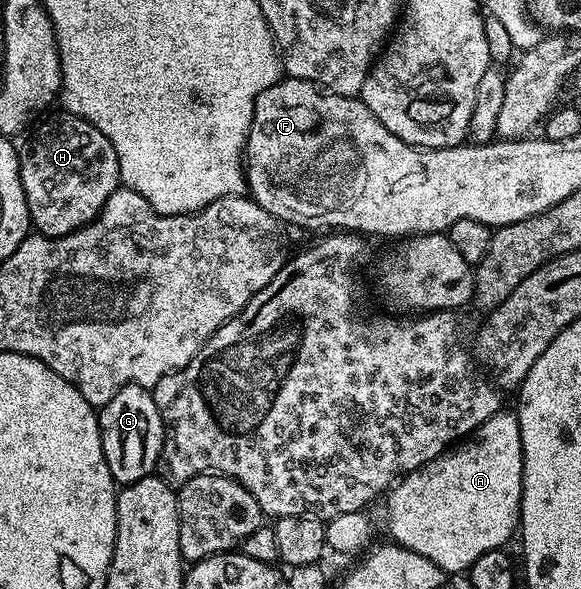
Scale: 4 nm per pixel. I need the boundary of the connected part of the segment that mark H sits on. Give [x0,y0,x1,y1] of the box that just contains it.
[19,113,121,239]

